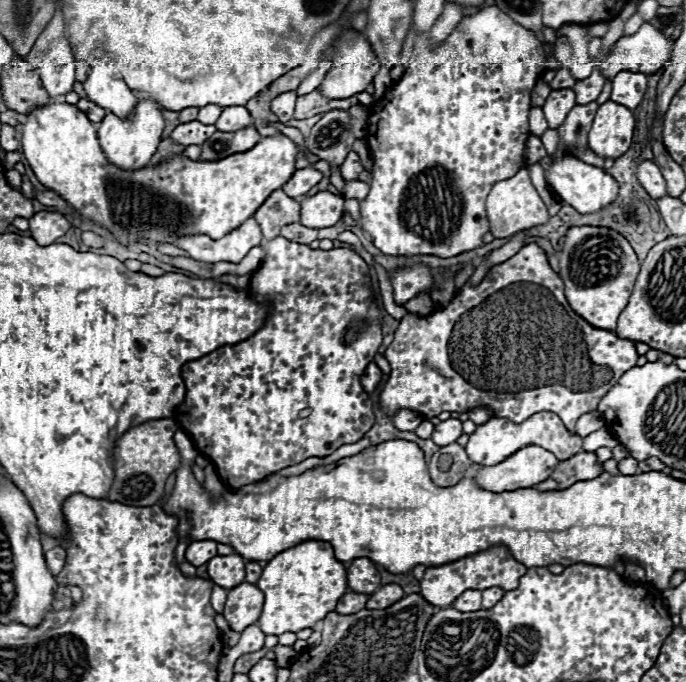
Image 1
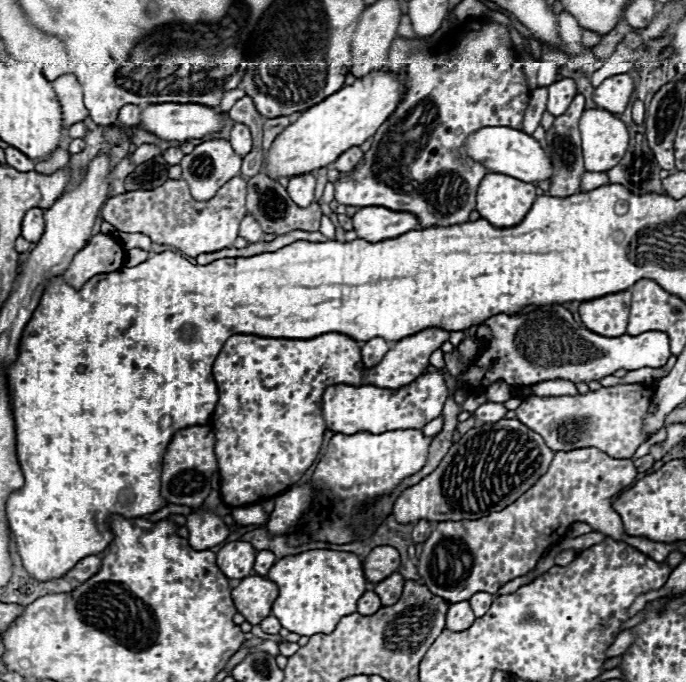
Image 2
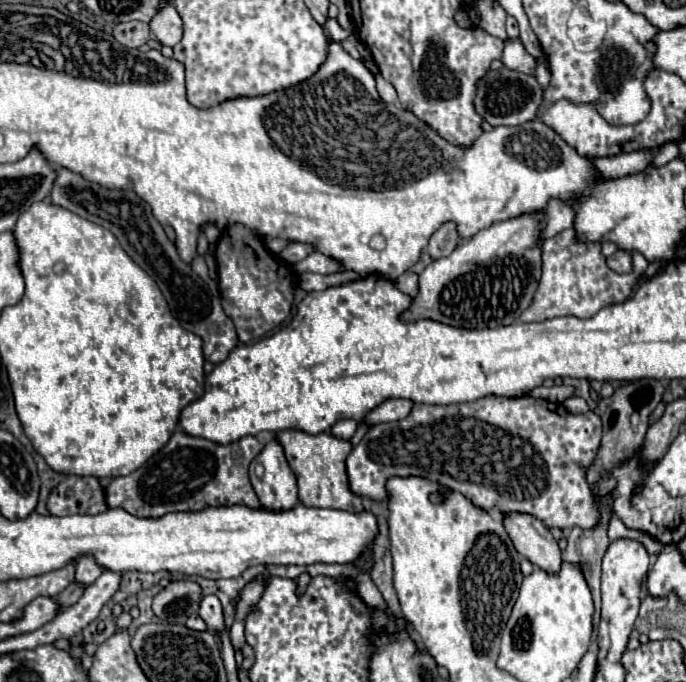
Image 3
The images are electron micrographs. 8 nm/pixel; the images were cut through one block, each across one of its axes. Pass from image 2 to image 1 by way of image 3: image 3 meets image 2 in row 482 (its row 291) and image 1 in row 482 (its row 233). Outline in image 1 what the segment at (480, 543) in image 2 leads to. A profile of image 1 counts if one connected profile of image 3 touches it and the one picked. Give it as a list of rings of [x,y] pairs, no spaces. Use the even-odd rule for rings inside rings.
[[[578,452],[570,460],[564,460],[564,464],[558,464],[558,468],[552,472],[550,478],[554,478],[560,484],[560,488],[568,488],[574,482],[596,478],[600,476],[600,472],[602,466],[598,464],[594,452]]]

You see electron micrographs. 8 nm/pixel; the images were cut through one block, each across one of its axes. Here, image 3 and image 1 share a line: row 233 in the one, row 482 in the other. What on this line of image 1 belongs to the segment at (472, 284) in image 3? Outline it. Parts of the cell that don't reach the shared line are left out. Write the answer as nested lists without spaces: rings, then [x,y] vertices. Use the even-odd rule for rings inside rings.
[[[526,446],[514,452],[514,456],[506,458],[502,464],[480,466],[476,472],[476,482],[492,492],[532,488],[548,480],[558,464],[560,460],[552,452],[540,446]]]

